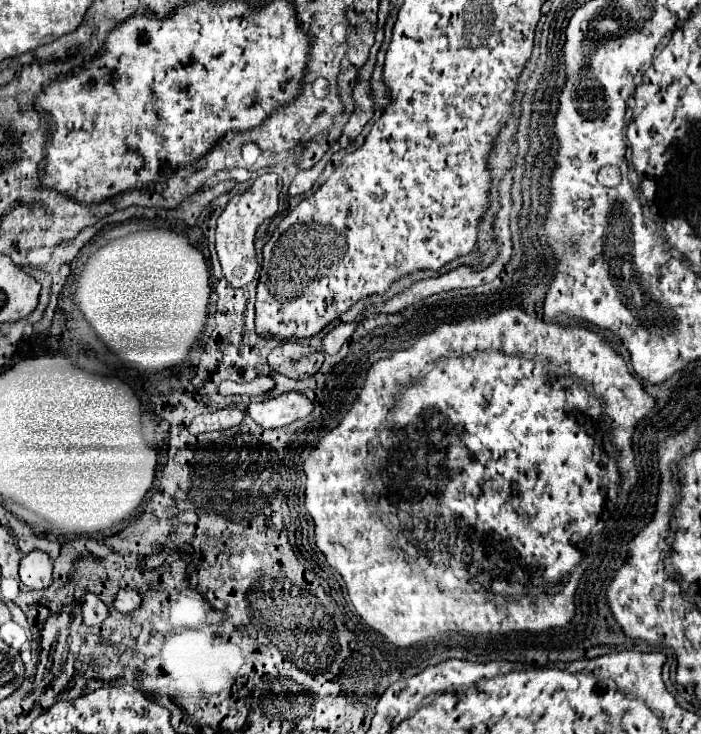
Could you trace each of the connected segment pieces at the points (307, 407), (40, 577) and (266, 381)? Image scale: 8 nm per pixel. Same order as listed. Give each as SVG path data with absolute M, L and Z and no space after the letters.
M284 392L276 398L252 402L246 414L254 418L262 428L280 428L292 424L294 420L306 418L312 410L314 402L302 392Z
M32 550L28 556L20 560L20 580L32 588L42 590L52 582L52 562L46 552Z
M256 378L256 380L246 382L246 384L234 384L232 390L228 390L226 386L228 386L228 382L220 384L220 392L224 392L224 394L254 394L254 396L258 396L258 394L270 392L274 388L274 380L272 378Z

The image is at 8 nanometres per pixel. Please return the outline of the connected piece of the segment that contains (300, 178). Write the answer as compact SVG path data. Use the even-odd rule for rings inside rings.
M316 164L316 166L312 166L310 170L298 172L298 174L296 174L296 178L292 180L290 188L288 188L288 194L290 194L290 196L306 194L306 192L312 188L312 184L316 182L316 178L320 176L320 172L322 172L322 170L324 170L324 164Z

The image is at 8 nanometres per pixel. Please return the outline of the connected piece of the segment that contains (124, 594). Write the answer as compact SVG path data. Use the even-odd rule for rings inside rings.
M120 588L114 602L112 602L112 606L122 614L132 614L140 604L142 604L142 596L134 588L128 588L128 590Z

